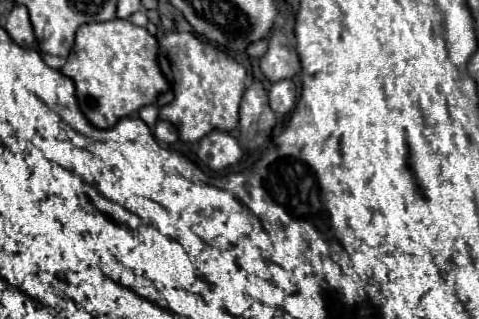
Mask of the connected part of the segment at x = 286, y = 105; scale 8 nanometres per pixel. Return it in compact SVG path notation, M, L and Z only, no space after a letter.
M280 80L270 88L270 106L278 114L288 114L296 104L296 84L292 80Z

